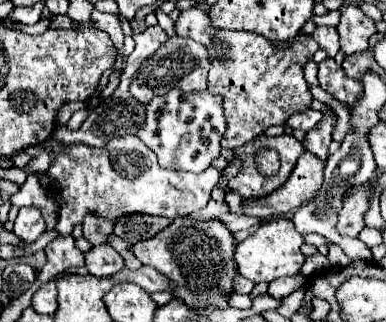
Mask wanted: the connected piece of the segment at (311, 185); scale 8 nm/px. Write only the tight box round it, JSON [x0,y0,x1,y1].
[242,151,324,221]

